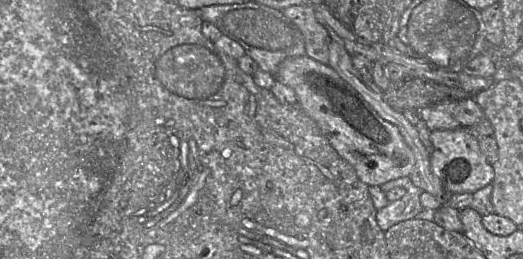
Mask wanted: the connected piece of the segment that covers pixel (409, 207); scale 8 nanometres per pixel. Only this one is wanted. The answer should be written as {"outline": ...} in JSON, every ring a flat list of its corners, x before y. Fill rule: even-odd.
{"outline":[[409,176,391,180,380,186,384,193,395,187,404,188,406,193,401,199,389,202,377,210,376,220,384,232,399,222,415,218,423,210,419,200,423,191,413,184]]}

